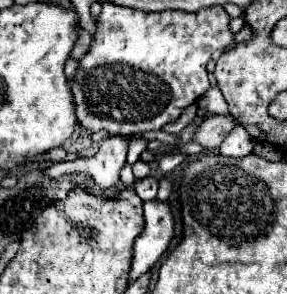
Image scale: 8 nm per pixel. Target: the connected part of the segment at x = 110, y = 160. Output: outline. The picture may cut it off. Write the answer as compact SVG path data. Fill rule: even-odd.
M109 136L101 142L99 152L89 158L55 163L45 170L49 178L58 179L62 175L89 174L103 194L111 192L119 184L119 174L127 162L127 138Z

